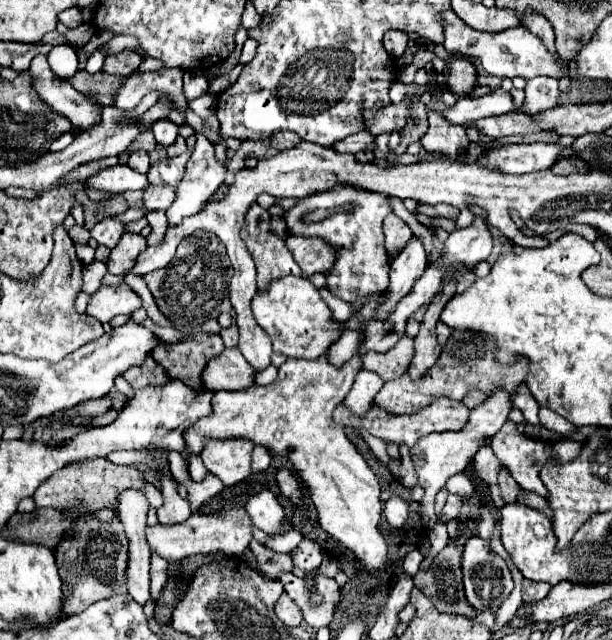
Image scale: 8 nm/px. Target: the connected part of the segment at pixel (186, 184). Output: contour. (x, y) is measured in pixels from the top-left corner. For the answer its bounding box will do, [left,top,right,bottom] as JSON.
[167,133,225,225]

